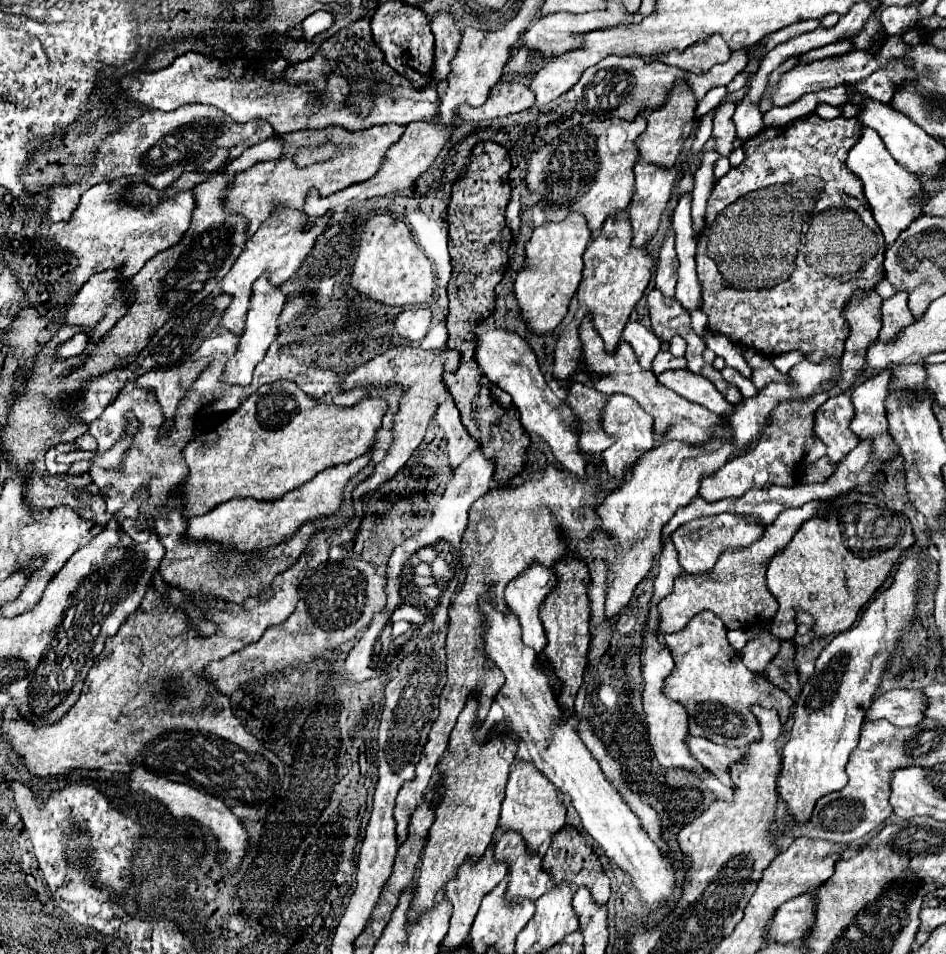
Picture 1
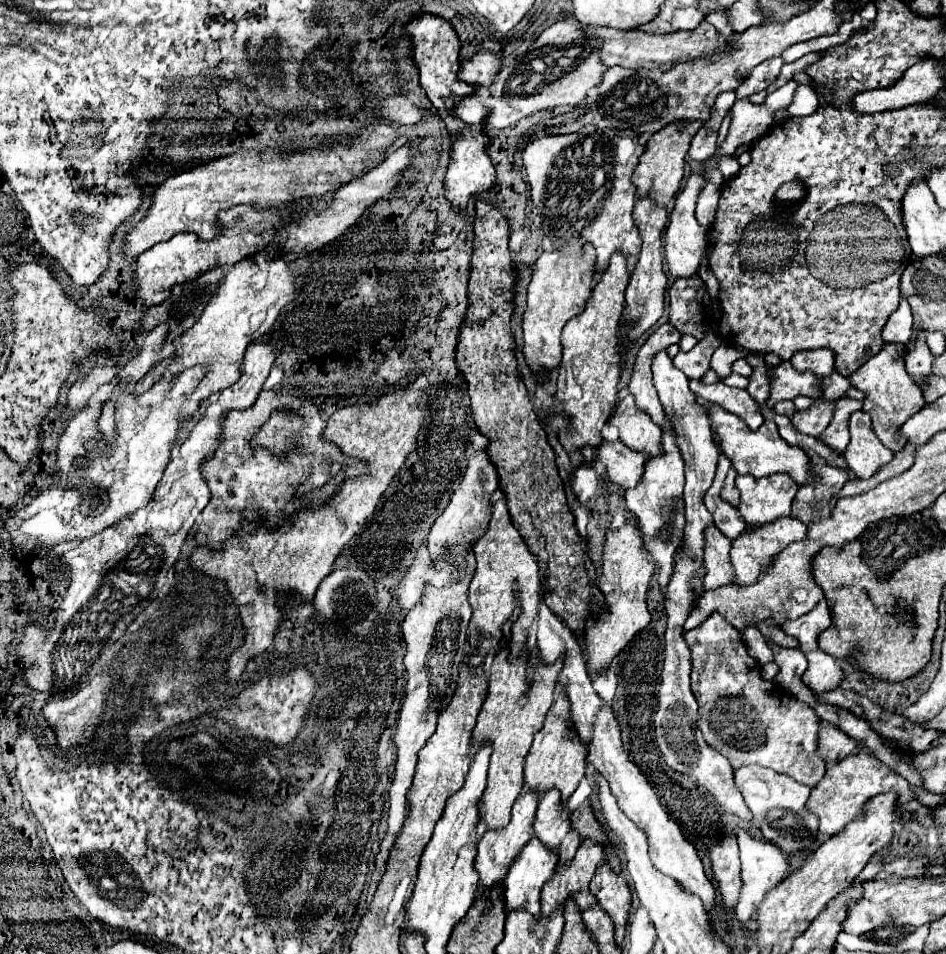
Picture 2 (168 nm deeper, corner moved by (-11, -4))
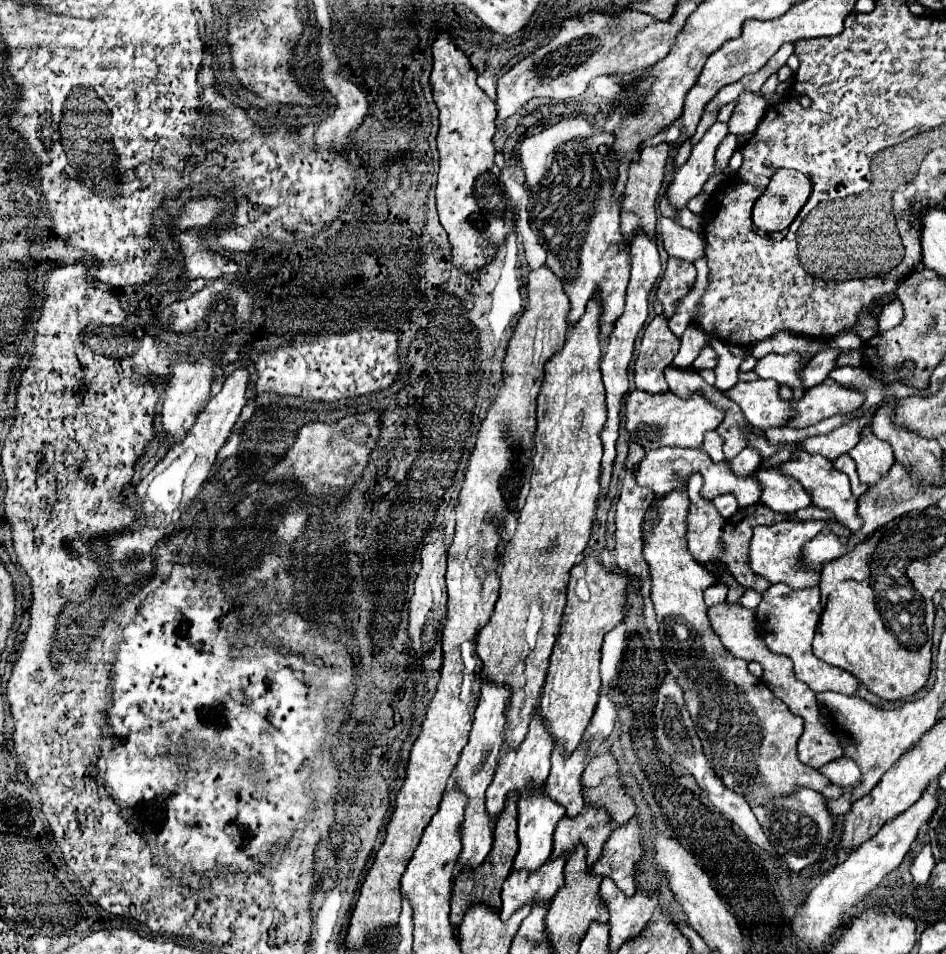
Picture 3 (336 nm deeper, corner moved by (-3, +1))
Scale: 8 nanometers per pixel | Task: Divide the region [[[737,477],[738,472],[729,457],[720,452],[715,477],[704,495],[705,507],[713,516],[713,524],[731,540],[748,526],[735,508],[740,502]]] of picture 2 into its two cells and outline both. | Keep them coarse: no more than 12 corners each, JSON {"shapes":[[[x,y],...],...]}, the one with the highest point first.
{"shapes":[[[719,453],[716,474],[705,492],[713,524],[729,539],[748,526],[722,498],[732,463]],[[731,466],[721,491],[734,507],[740,502],[736,486],[738,472]]]}

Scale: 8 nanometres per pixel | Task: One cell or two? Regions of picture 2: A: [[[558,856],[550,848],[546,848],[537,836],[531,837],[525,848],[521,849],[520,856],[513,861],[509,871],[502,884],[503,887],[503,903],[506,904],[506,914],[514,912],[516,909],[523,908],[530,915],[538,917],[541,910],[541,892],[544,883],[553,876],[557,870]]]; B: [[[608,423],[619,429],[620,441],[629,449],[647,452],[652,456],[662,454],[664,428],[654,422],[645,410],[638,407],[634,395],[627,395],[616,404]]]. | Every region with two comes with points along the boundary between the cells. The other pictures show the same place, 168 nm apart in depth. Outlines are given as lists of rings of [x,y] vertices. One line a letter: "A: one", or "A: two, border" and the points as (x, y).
A: one
B: one

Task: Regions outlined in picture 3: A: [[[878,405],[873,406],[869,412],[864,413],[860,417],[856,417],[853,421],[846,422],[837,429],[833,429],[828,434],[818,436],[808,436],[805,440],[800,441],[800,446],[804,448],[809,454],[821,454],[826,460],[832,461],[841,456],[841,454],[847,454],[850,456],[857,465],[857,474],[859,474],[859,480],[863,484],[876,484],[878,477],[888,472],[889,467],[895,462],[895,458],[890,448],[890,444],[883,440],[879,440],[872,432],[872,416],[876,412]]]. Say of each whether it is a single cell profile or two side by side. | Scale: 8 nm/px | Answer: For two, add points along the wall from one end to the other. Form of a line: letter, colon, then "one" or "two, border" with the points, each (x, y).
A: two, border (869, 425), (865, 425), (860, 430), (856, 443), (847, 453)

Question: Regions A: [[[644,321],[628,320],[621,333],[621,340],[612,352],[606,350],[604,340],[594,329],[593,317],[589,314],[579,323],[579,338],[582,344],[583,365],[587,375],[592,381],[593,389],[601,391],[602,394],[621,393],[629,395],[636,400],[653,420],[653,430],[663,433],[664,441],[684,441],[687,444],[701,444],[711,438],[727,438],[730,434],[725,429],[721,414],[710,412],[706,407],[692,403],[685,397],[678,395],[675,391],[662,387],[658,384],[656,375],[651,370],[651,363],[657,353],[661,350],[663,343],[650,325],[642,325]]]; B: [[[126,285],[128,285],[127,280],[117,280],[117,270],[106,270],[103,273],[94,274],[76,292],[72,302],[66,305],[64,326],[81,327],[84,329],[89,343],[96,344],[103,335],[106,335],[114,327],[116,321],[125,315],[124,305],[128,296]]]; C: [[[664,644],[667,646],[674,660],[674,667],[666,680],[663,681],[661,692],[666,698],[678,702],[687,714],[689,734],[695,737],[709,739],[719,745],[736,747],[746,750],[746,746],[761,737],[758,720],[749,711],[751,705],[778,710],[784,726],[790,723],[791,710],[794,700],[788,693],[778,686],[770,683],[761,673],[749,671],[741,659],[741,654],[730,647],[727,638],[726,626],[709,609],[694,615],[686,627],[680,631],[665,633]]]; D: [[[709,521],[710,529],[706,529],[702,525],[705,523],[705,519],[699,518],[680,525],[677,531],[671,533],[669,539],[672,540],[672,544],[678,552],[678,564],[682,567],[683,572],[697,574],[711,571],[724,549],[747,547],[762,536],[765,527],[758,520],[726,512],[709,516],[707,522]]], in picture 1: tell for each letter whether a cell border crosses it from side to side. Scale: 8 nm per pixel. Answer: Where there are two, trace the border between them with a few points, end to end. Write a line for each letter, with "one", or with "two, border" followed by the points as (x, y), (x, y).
A: two, border (620, 340), (625, 340), (630, 345), (638, 363), (650, 370)
B: one
C: one
D: one

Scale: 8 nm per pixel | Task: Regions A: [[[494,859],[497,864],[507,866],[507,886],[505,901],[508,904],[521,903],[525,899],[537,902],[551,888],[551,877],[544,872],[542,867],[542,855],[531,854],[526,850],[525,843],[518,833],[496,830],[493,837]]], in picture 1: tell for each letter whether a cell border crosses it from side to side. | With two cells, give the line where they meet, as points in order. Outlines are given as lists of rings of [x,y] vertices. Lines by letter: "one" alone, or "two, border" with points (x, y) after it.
A: one

